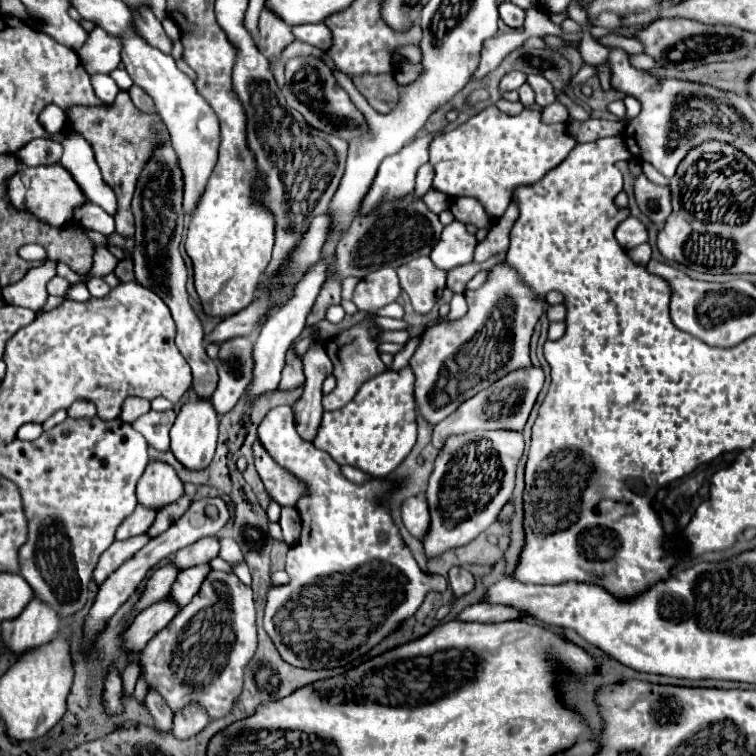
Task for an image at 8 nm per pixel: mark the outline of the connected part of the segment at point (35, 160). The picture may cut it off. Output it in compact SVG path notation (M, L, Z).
M50 138L30 140L24 148L14 152L16 160L22 166L40 166L40 164L56 164L62 156L62 146Z

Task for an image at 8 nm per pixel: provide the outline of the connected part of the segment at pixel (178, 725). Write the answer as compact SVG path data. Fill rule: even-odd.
M188 704L188 708L182 708L174 714L174 726L172 734L176 738L190 738L196 732L200 732L208 724L208 712L200 708L200 704Z

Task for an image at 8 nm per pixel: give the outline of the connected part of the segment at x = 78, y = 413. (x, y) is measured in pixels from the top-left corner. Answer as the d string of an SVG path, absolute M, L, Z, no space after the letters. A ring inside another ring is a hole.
M76 400L76 402L67 409L67 415L72 418L92 418L96 415L96 406L91 401Z

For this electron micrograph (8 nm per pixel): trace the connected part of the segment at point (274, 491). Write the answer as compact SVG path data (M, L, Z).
M258 440L252 444L252 452L254 452L256 470L266 486L266 492L280 506L294 506L300 500L300 496L304 496L308 492L308 488L300 482L300 478L296 478L292 472L280 468L276 464L276 460L272 460L268 456L268 450L264 450L260 446Z

